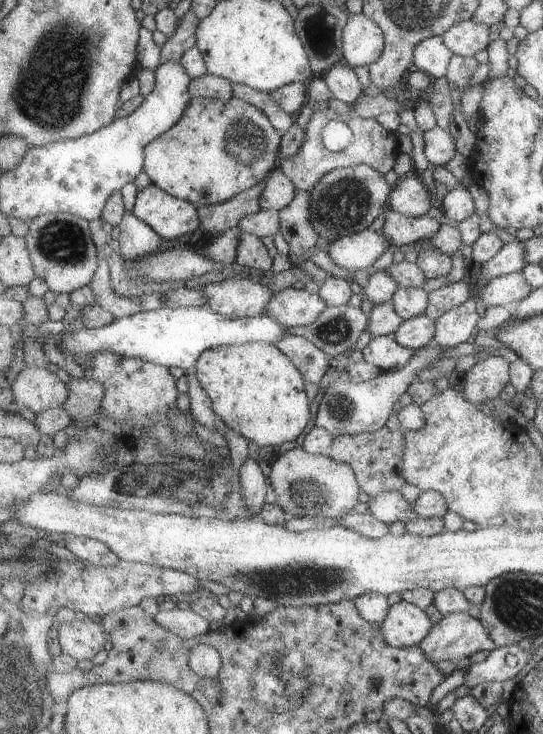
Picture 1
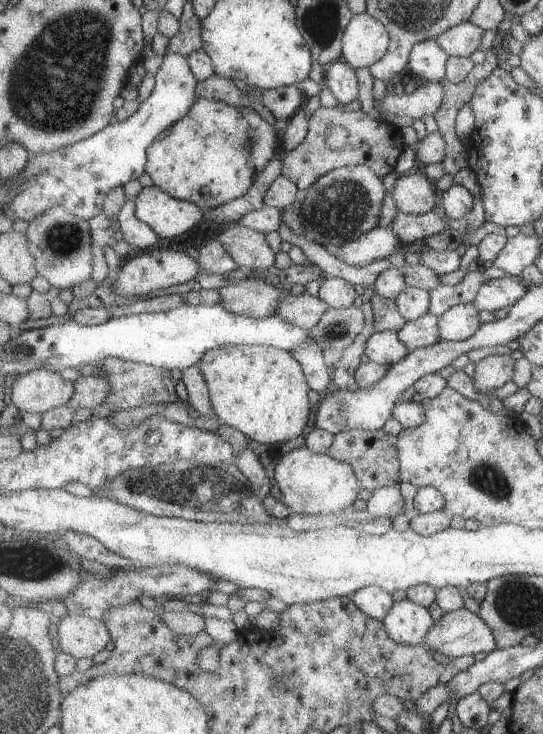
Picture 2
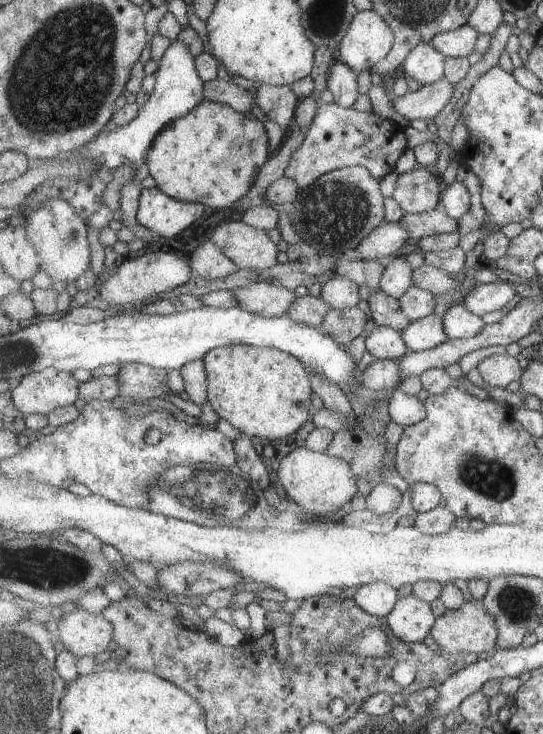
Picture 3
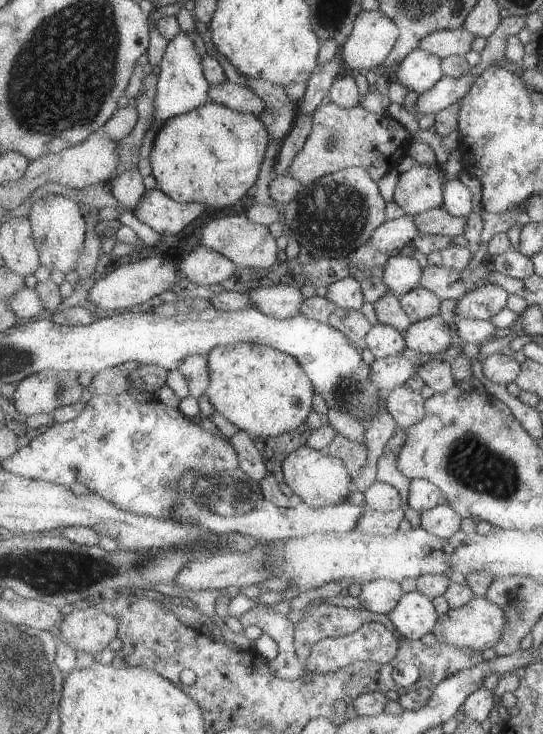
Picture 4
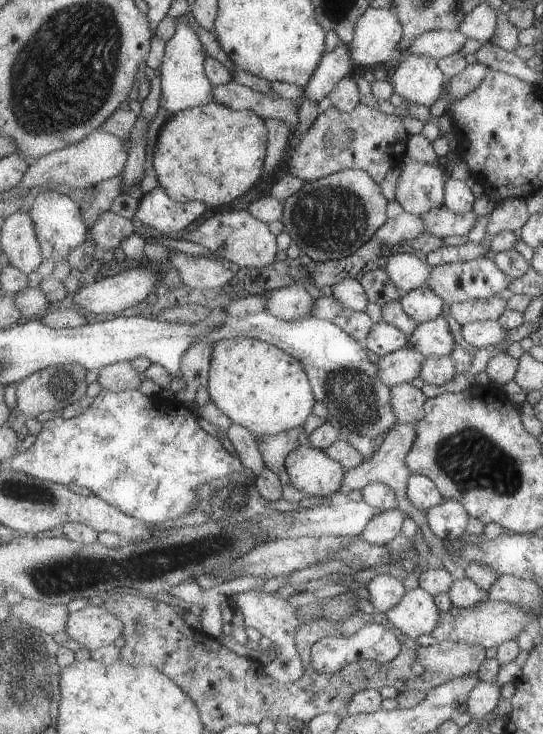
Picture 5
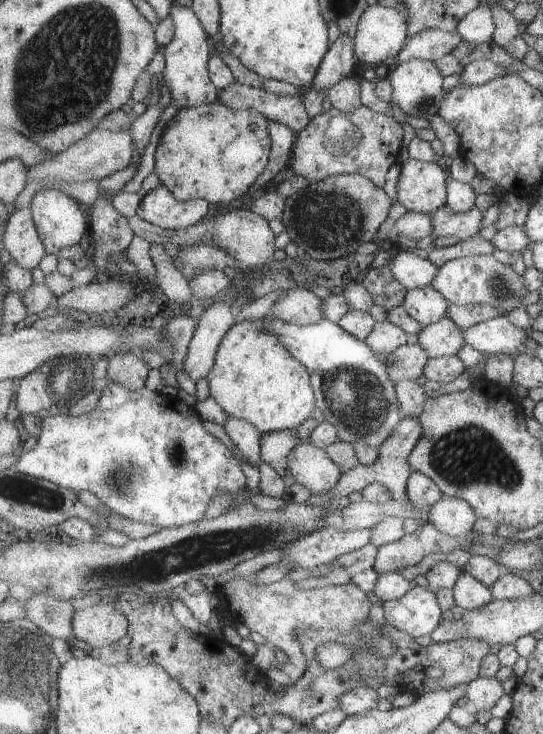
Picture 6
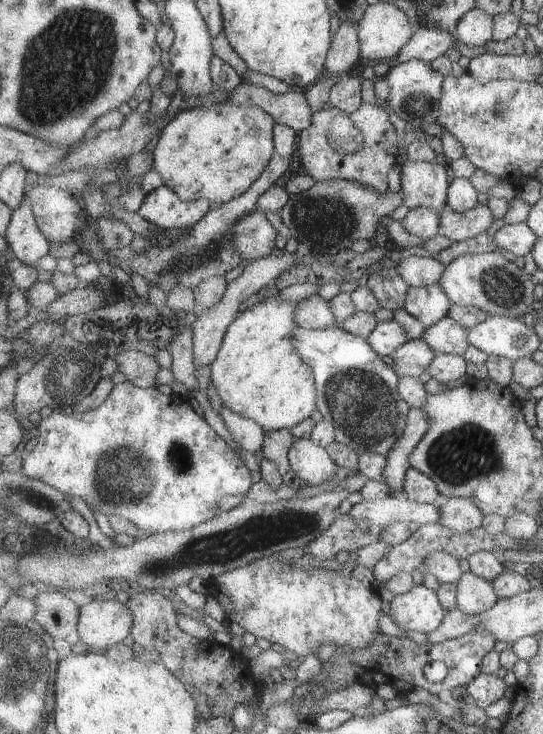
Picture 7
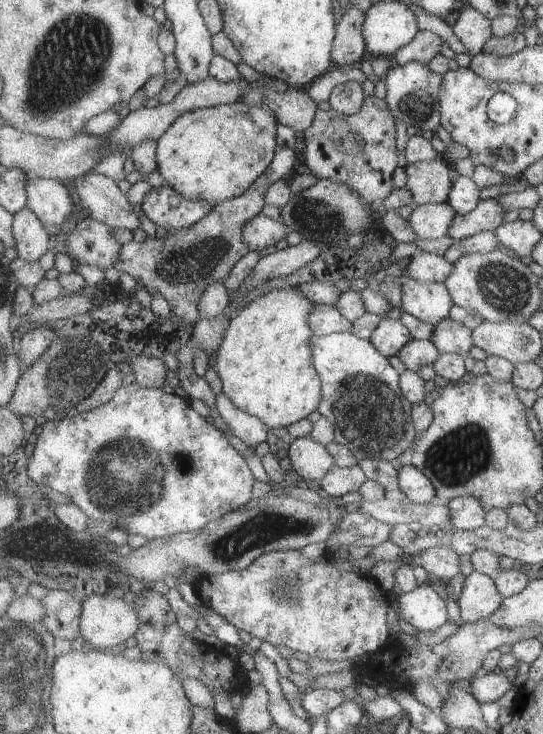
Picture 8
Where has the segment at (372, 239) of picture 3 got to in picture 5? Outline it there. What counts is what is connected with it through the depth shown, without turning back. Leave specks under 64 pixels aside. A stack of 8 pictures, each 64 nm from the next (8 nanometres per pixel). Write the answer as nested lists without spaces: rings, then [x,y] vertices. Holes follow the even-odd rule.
[[[404,211],[401,215],[389,219],[374,236],[390,249],[401,242],[419,238],[423,232],[425,232],[425,223],[422,216]]]

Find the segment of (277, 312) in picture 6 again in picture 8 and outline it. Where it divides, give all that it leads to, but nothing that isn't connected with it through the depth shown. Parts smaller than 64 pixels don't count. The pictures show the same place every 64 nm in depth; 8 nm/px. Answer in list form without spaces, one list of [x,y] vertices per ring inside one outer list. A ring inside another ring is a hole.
[[[315,303],[308,316],[308,323],[315,335],[352,332],[353,323],[332,304]]]

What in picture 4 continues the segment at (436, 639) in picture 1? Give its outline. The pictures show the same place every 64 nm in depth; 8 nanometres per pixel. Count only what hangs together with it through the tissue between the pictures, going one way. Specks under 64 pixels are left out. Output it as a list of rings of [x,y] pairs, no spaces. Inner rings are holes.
[[[473,597],[465,606],[458,609],[450,609],[439,616],[432,634],[438,643],[447,643],[456,647],[470,647],[479,652],[485,652],[487,648],[494,646],[502,639],[506,614],[503,609],[493,604],[486,597]]]

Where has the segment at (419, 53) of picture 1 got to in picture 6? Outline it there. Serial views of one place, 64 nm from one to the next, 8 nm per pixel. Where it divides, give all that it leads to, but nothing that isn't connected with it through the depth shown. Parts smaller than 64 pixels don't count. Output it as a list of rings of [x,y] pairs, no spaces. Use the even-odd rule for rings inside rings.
[[[411,59],[402,63],[394,63],[387,77],[394,88],[393,103],[397,104],[403,113],[427,120],[439,112],[445,94],[443,91],[444,74],[434,61]]]

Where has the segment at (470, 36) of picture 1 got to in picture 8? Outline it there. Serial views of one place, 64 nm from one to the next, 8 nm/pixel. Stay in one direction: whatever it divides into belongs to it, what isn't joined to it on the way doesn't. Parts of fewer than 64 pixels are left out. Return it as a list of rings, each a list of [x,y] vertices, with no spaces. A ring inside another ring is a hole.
[[[421,31],[417,36],[407,45],[401,47],[394,56],[395,64],[406,65],[411,61],[419,61],[429,64],[437,55],[441,54],[445,40],[431,31]]]

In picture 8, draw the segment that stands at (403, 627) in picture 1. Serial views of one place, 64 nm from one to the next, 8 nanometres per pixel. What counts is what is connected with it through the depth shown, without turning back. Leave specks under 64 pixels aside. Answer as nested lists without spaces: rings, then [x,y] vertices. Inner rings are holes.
[[[429,586],[401,594],[398,602],[401,617],[418,630],[432,632],[447,624],[447,602]]]

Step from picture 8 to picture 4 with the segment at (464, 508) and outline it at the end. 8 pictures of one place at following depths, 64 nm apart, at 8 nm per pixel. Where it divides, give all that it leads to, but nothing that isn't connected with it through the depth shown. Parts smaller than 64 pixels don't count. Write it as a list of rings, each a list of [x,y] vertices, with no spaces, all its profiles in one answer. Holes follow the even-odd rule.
[[[447,502],[420,514],[421,528],[439,538],[451,538],[461,528],[461,522],[463,517],[459,511]]]

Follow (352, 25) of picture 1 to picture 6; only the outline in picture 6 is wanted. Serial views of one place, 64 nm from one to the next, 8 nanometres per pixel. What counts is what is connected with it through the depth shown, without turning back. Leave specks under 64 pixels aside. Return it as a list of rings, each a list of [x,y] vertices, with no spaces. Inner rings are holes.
[[[379,4],[369,5],[359,21],[354,38],[355,52],[359,63],[383,65],[395,63],[398,54],[409,40],[408,18],[406,14]]]

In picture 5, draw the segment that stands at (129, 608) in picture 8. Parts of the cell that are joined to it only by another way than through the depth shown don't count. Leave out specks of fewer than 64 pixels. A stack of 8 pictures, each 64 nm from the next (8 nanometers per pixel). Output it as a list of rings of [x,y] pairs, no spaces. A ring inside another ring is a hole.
[[[89,606],[81,612],[72,611],[66,634],[88,651],[113,644],[123,636],[124,623],[107,609]]]

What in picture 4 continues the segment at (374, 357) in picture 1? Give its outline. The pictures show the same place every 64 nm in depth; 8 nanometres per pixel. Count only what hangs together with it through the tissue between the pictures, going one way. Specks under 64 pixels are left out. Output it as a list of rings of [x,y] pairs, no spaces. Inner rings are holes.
[[[377,323],[369,331],[364,342],[376,359],[408,352],[404,333],[392,325]]]

